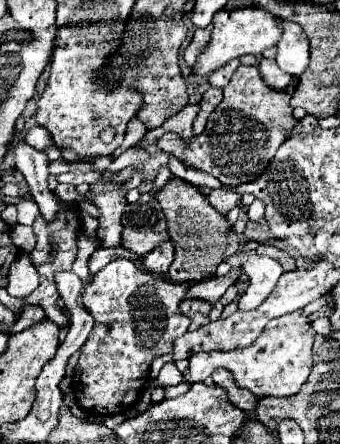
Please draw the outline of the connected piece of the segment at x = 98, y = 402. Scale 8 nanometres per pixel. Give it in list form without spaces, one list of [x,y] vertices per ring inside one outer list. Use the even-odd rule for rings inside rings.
[[[113,260],[103,270],[99,270],[93,280],[85,286],[81,304],[87,308],[87,312],[93,316],[95,324],[91,330],[91,336],[87,336],[79,362],[73,376],[73,396],[81,408],[85,408],[91,414],[101,416],[113,416],[113,414],[125,414],[129,408],[133,408],[139,402],[139,394],[147,386],[149,378],[149,366],[157,356],[169,354],[173,350],[175,338],[187,332],[189,320],[181,316],[179,304],[185,298],[189,284],[175,284],[167,282],[163,276],[155,276],[153,272],[141,270],[139,262],[133,260]]]

